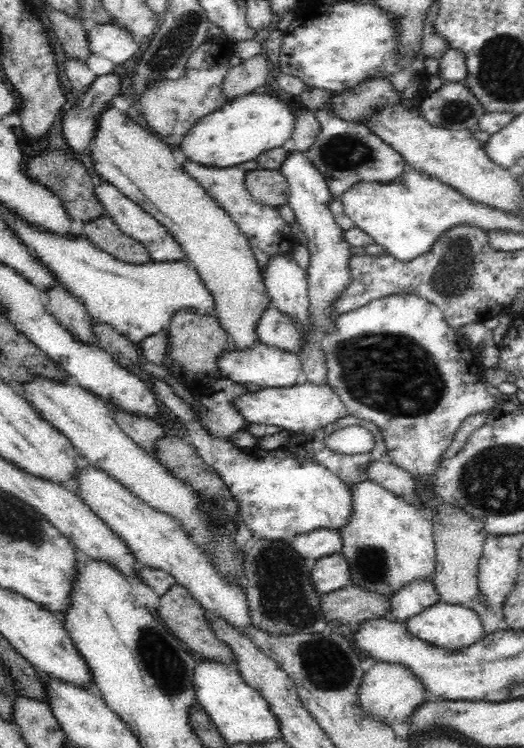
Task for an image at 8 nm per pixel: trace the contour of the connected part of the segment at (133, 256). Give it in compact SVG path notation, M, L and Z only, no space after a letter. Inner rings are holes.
M98 216L84 223L84 237L98 249L127 263L145 263L151 260L146 246L120 231L108 216Z

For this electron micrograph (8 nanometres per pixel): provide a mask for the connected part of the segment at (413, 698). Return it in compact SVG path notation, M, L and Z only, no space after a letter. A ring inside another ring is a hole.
M374 661L366 671L359 693L367 714L388 722L391 726L406 721L414 712L420 711L426 701L427 686L418 673L404 663Z

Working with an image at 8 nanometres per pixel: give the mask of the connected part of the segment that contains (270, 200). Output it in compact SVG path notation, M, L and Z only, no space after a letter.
M254 168L245 172L243 181L255 202L270 207L289 204L288 181L280 169Z

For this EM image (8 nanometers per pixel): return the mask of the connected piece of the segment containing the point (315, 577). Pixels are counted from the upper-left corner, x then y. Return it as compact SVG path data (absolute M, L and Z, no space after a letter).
M342 552L323 556L318 560L316 568L312 568L312 581L322 594L347 587L350 578L350 561Z

